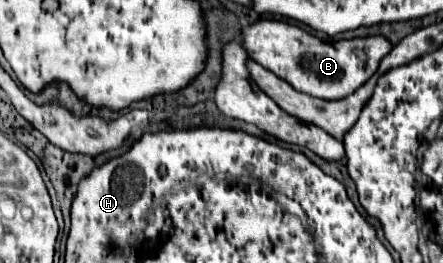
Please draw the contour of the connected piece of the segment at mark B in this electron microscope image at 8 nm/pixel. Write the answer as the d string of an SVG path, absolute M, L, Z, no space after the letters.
M258 21L246 27L244 47L256 63L288 81L294 89L320 99L342 99L354 93L376 73L382 57L392 49L390 41L382 35L324 43L316 35L286 21Z

